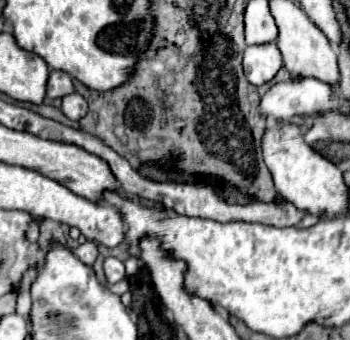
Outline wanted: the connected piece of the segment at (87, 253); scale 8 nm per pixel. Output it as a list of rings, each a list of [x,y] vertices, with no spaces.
[[[86,241],[86,243],[80,245],[78,249],[74,249],[74,255],[76,255],[82,263],[86,263],[86,265],[94,265],[94,261],[96,261],[96,257],[98,257],[98,249],[96,249],[96,245],[94,245],[92,241]]]

